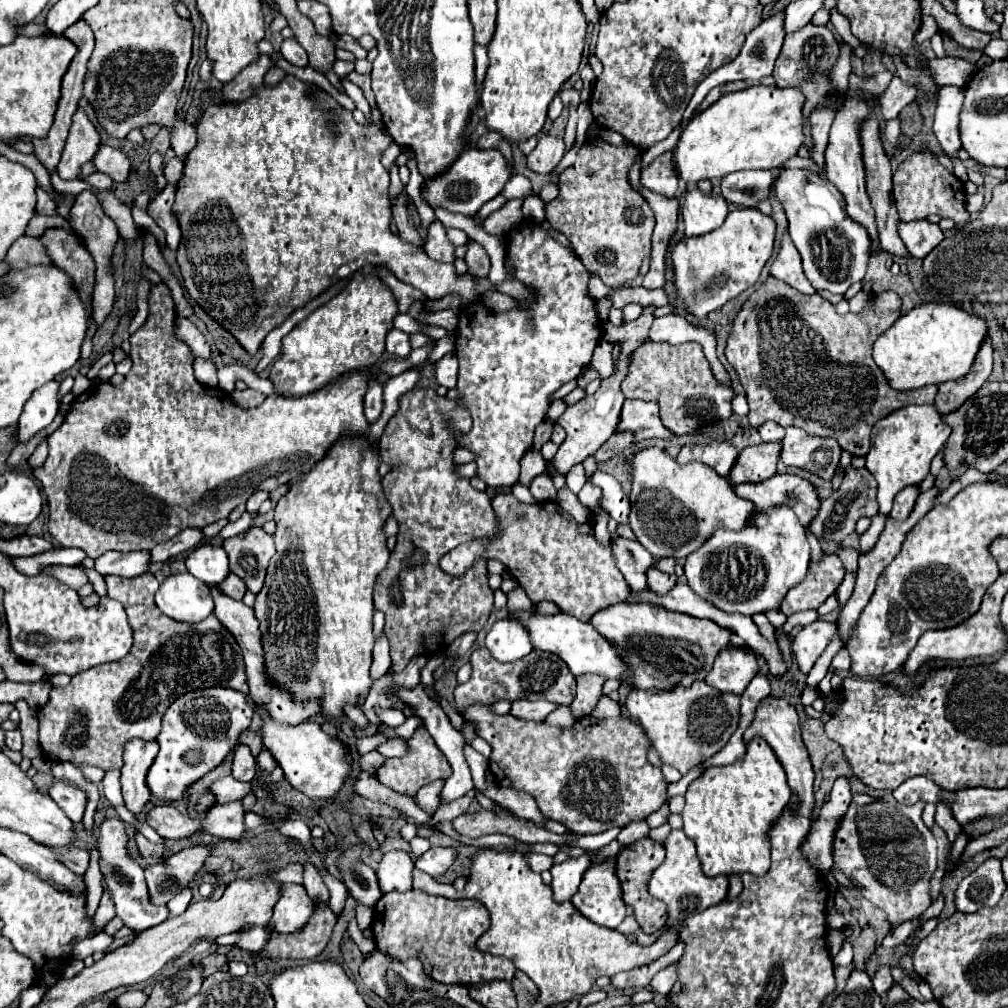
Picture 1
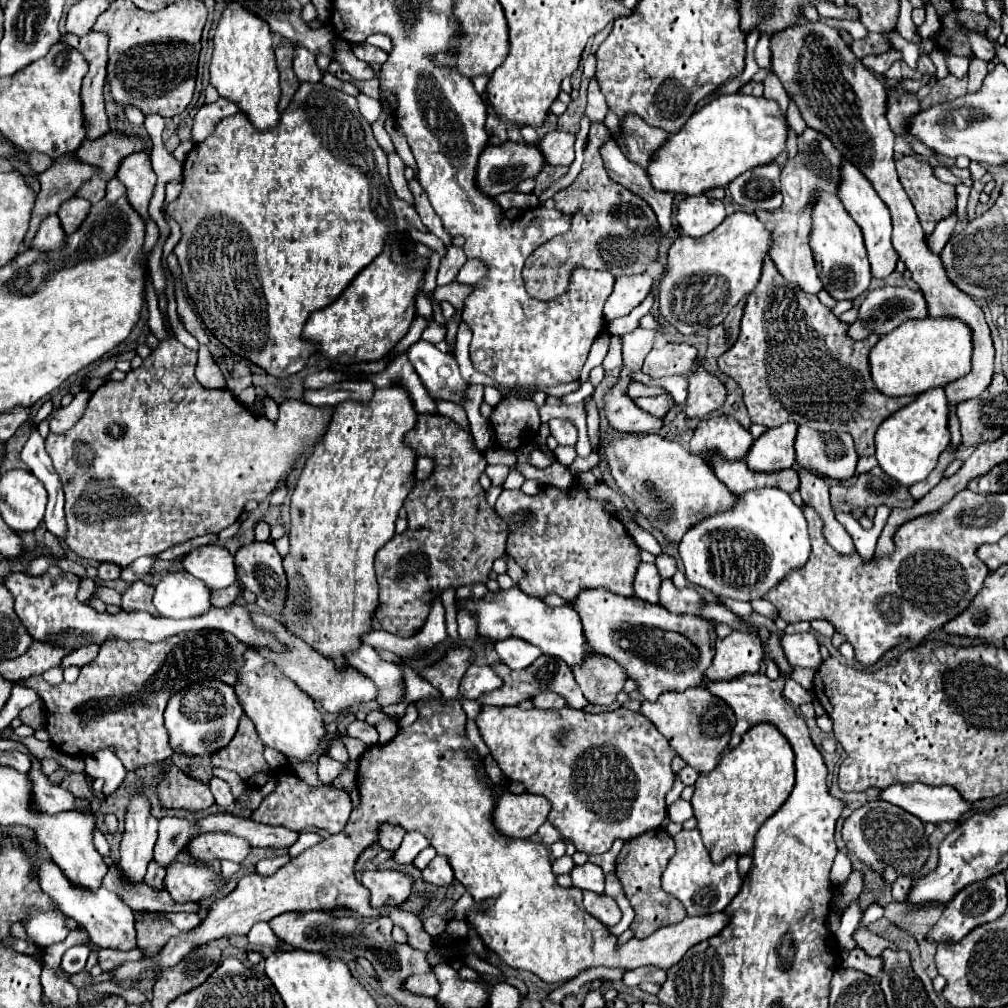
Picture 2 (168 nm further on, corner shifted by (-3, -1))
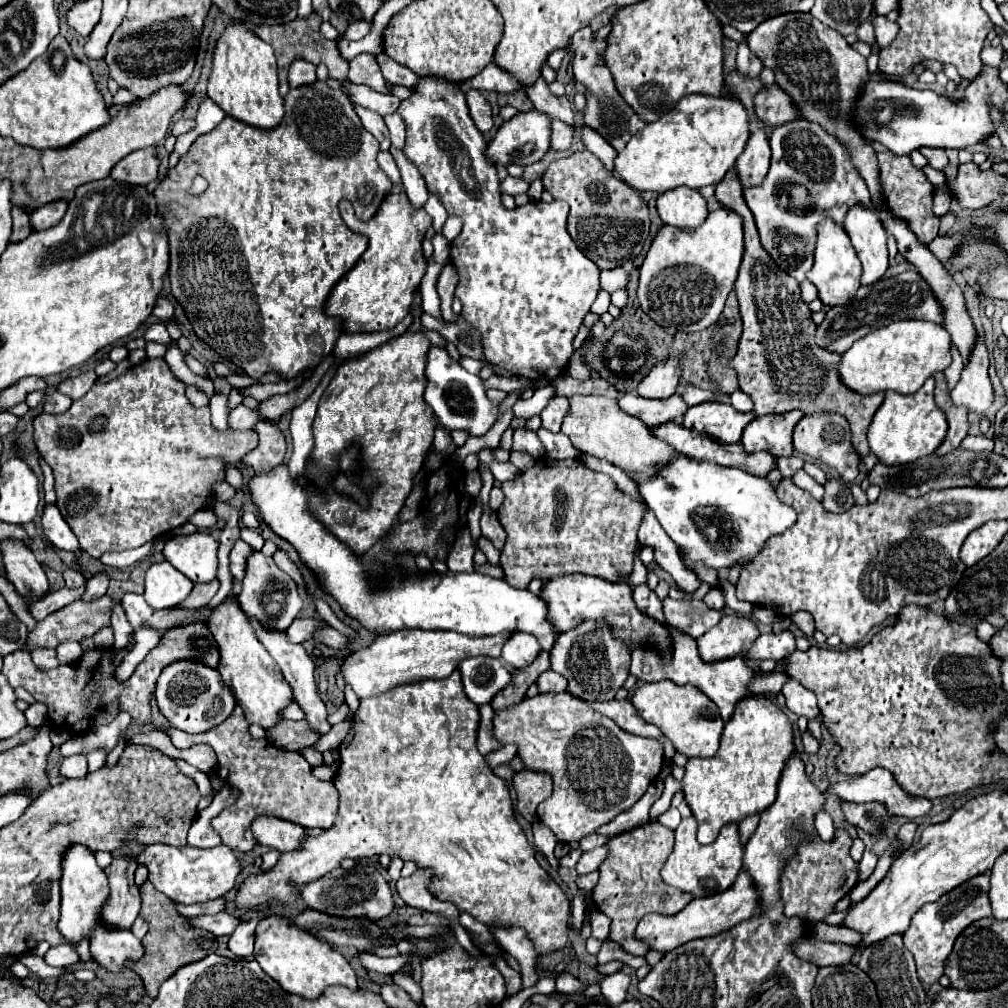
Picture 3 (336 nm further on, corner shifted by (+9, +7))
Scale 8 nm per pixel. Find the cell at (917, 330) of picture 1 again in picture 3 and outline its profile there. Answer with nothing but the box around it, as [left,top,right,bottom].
[839,319,951,395]

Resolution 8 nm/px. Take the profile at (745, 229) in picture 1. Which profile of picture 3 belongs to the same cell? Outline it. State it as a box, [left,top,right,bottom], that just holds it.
[639,209,743,331]

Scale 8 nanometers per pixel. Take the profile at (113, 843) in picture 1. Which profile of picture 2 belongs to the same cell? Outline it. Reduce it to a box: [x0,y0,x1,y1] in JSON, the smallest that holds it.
[149,913,201,931]

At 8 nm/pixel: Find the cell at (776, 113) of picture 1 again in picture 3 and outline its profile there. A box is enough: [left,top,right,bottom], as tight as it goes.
[615,95,751,193]

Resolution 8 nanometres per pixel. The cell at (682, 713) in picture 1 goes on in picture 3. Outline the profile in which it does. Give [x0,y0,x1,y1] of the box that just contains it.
[631,679,723,759]

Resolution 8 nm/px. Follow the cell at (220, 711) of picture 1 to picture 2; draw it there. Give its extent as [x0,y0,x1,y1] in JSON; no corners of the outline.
[165,681,243,755]

